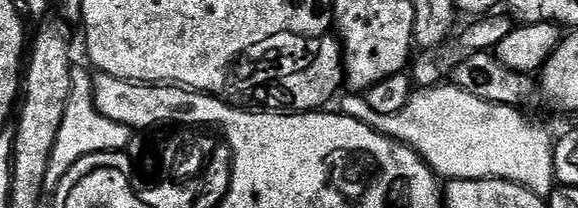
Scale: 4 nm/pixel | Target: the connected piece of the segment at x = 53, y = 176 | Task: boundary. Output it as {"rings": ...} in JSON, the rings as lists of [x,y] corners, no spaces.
{"rings":[[[80,66],[74,68],[72,74],[72,90],[68,98],[68,106],[64,110],[64,122],[60,122],[60,134],[56,134],[56,146],[52,146],[52,154],[46,175],[46,188],[57,189],[61,185],[64,174],[80,162],[88,154],[97,152],[117,152],[129,149],[132,144],[132,130],[120,122],[112,122],[112,118],[104,118],[94,101],[94,76],[86,73]]]}

